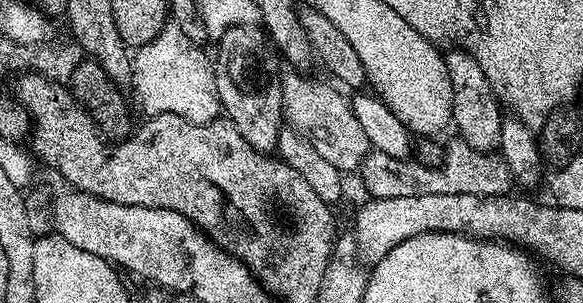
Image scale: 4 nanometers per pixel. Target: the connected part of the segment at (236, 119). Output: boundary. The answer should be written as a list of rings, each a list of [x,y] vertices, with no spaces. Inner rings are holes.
[[[229,28],[216,41],[218,53],[213,53],[212,63],[216,78],[216,94],[222,103],[225,119],[240,130],[240,138],[252,146],[252,150],[273,153],[277,138],[283,130],[282,94],[284,80],[278,77],[279,57],[265,31],[256,28]]]

